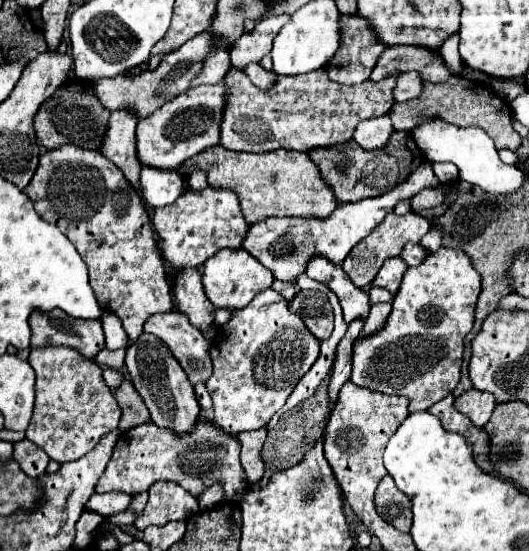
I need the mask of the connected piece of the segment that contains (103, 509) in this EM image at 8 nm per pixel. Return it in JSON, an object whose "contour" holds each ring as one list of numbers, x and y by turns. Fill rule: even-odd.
{"contour":[[94,493,90,501,86,503,86,509,96,511,104,517,110,517,112,513,122,513,128,509,128,503,132,503,132,495,128,493]]}

